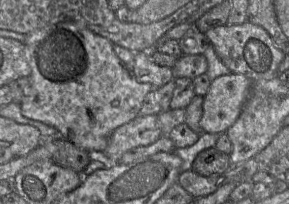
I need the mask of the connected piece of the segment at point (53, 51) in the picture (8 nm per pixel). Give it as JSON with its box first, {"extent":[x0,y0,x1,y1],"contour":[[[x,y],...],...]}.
{"extent":[19,21,153,155],"contour":[[[65,21],[56,23],[45,28],[35,30],[25,36],[26,37],[23,42],[25,47],[25,57],[31,67],[31,75],[29,95],[24,97],[19,103],[21,114],[26,118],[37,120],[54,127],[58,131],[59,137],[70,141],[78,148],[86,150],[92,155],[101,154],[107,147],[109,138],[113,131],[116,128],[130,122],[139,115],[139,110],[142,106],[144,97],[151,89],[153,89],[153,87],[150,83],[141,83],[136,80],[133,72],[128,70],[114,53],[114,44],[110,40],[95,34],[91,30],[83,27],[82,25],[78,25],[75,22]]]}

